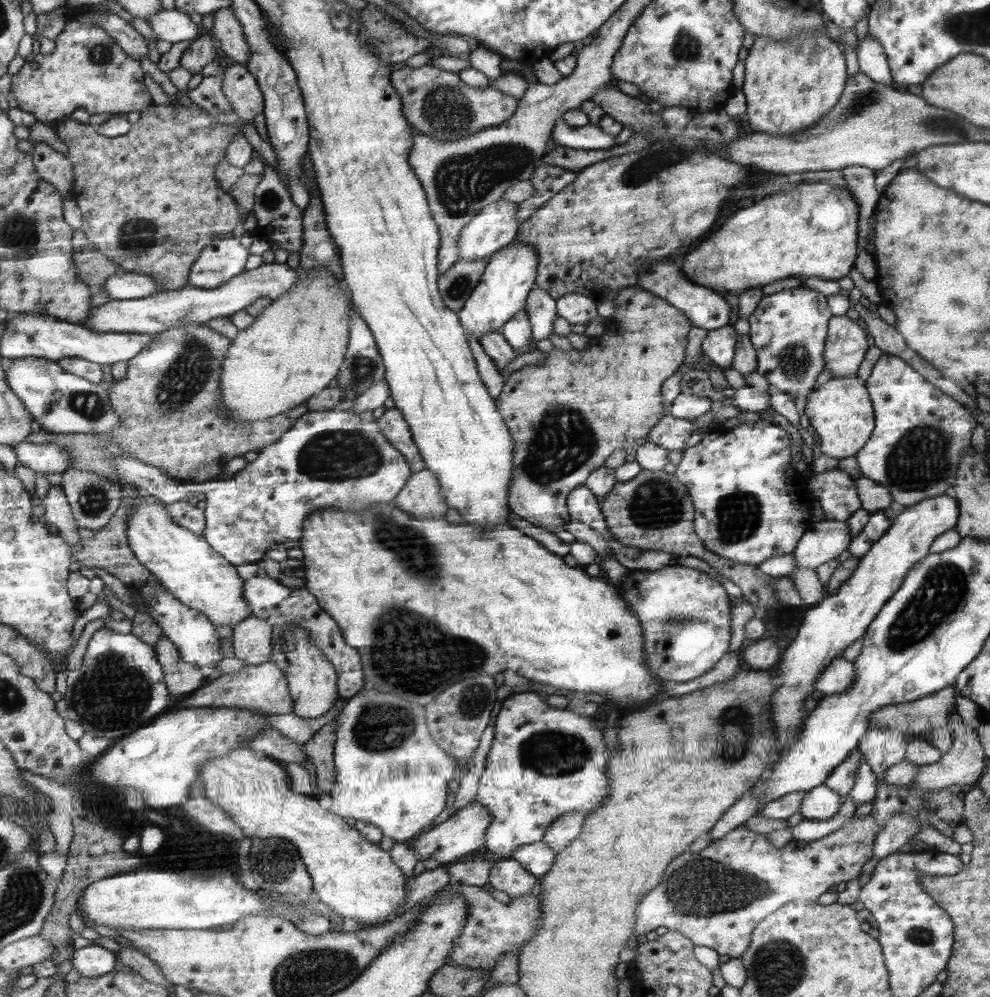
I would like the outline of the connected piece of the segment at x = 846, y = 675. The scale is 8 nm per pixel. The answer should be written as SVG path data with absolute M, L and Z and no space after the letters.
M838 657L837 659L833 659L821 671L820 676L814 682L814 690L819 690L824 696L841 694L852 686L854 676L856 676L856 670L853 663Z

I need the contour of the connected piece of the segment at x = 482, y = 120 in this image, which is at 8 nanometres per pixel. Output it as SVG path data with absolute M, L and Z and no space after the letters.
M429 63L420 68L408 68L407 66L395 68L393 71L393 86L397 89L401 101L405 105L405 119L408 124L425 136L435 137L439 140L457 140L464 136L474 135L480 130L499 126L513 116L518 102L512 96L507 96L488 86L485 88L469 88L461 82L457 74L445 72L445 70L440 70Z

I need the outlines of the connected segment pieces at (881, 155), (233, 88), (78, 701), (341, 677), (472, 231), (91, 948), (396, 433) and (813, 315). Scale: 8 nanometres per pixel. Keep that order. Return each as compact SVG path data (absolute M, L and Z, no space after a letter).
M862 73L849 77L849 88L845 88L845 96L841 96L841 104L833 108L833 112L821 117L821 120L796 134L787 136L769 136L764 132L748 131L731 139L720 150L720 156L729 162L741 166L751 166L754 170L765 170L775 174L799 174L799 172L815 172L815 170L842 170L845 166L862 166L873 173L889 166L894 160L904 159L927 147L942 144L963 144L971 142L971 124L961 116L947 112L943 108L929 105L925 100L913 94L903 94L891 90L881 84L875 84L875 102L873 102L873 81Z
M235 63L225 69L222 90L234 113L244 122L252 123L259 114L264 114L264 92L245 65Z
M101 627L87 643L84 663L79 670L67 672L67 690L63 698L67 702L66 716L81 722L87 733L113 739L115 742L151 724L159 715L173 709L173 698L166 683L163 666L158 660L156 648L135 634L121 634Z
M256 574L245 580L245 599L252 614L257 618L267 619L273 626L295 623L300 627L305 627L312 634L316 645L322 648L321 650L335 666L338 674L338 691L342 699L354 697L365 689L363 688L365 676L363 676L363 664L361 664L359 652L347 644L340 624L337 624L337 621L321 608L317 598L309 590L306 588L297 590L283 586L281 582L273 578L265 578Z
M501 199L488 204L460 232L459 259L486 260L493 252L512 243L519 230L517 207Z
M88 945L75 951L72 965L87 978L105 976L115 971L118 963L118 955L99 945Z
M396 407L387 409L377 421L380 431L403 454L411 471L419 472L425 469L425 463L412 441L408 424L401 410Z
M802 285L763 296L747 318L748 337L756 352L756 372L792 399L807 396L824 366L824 340L831 316L827 297Z

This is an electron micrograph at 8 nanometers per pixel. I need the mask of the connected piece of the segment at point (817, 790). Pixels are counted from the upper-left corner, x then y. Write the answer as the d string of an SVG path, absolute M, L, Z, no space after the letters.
M824 784L810 788L801 801L799 814L803 819L821 821L831 818L843 802L836 792Z

